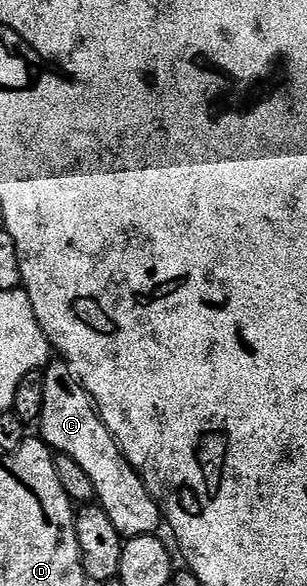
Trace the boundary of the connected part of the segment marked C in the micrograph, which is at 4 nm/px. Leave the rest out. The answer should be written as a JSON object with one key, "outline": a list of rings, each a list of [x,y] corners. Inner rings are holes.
{"outline":[[[63,360],[50,361],[44,367],[43,412],[39,423],[39,437],[50,450],[66,454],[91,476],[95,484],[97,502],[111,516],[111,524],[128,540],[157,534],[163,526],[161,507],[149,495],[149,489],[135,472],[135,468],[117,447],[113,434],[105,427],[105,422],[93,404],[93,397],[81,386],[81,381],[73,375],[72,368]]]}

